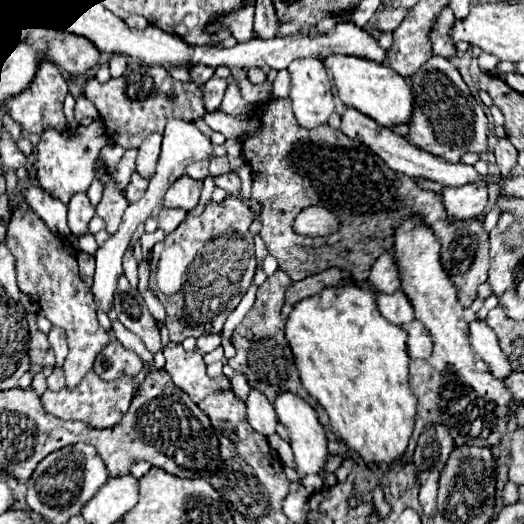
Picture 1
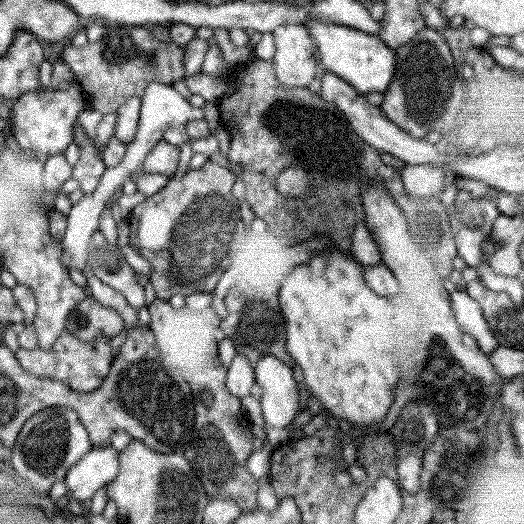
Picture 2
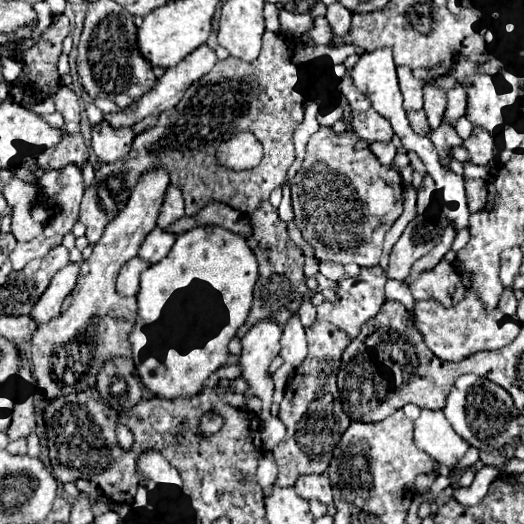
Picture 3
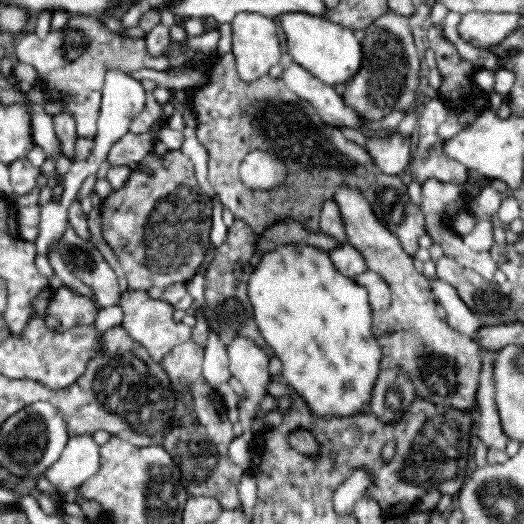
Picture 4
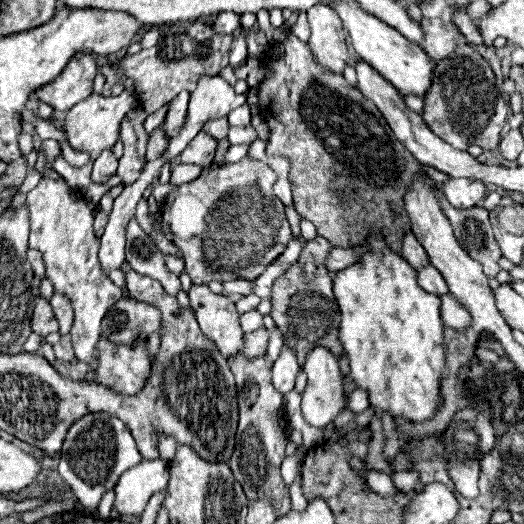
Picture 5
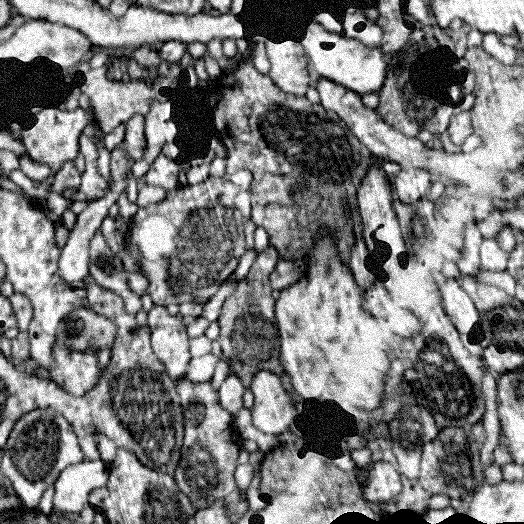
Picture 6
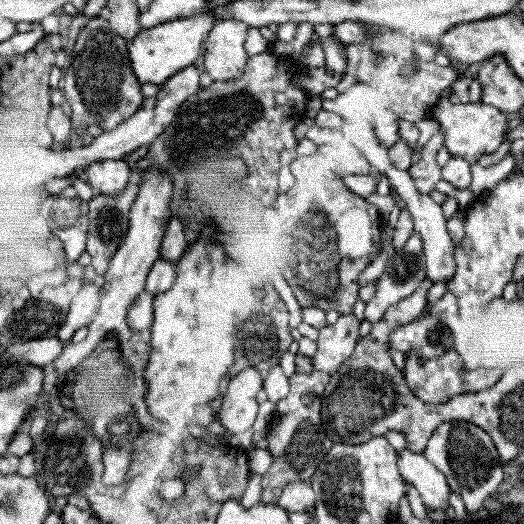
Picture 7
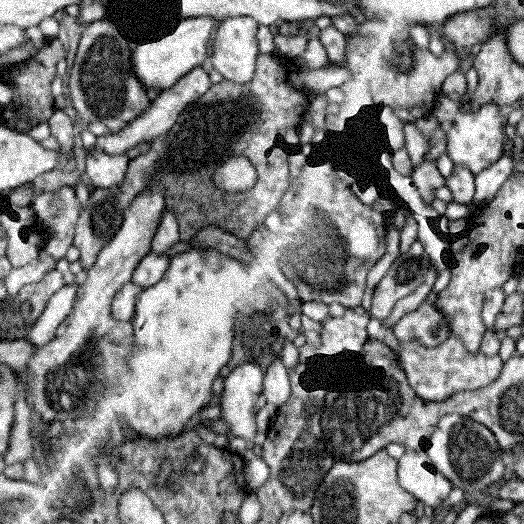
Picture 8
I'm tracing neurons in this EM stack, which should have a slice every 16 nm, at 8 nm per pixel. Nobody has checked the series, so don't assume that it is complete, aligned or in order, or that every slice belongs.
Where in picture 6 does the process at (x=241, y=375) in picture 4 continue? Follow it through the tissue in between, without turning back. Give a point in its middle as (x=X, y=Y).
(x=275, y=413)

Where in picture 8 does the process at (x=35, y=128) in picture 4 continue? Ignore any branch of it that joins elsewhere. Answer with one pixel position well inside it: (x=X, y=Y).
(x=437, y=146)

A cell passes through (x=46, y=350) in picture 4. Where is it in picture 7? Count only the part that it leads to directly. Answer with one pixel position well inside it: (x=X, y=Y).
(x=432, y=381)

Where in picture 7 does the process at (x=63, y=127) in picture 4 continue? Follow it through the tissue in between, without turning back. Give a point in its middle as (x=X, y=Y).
(x=407, y=132)

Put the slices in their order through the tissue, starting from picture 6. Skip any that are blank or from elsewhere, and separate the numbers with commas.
6, 5, 7, 2, 1, 8, 3, 4

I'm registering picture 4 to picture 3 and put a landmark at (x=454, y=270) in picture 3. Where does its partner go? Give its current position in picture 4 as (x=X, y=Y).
(x=52, y=297)

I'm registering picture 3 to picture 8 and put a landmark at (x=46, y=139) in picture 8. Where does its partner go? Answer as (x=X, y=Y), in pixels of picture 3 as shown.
(x=52, y=115)

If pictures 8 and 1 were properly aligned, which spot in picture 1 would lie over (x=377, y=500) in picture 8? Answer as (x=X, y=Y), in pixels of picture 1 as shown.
(x=161, y=516)

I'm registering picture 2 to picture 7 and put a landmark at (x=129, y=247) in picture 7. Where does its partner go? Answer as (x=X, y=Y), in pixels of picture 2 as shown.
(x=412, y=252)

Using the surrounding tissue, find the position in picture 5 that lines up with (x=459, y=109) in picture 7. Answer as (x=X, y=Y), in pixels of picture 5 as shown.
(x=111, y=102)

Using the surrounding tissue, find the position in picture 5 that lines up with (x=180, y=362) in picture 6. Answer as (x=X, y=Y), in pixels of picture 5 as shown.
(x=232, y=339)

